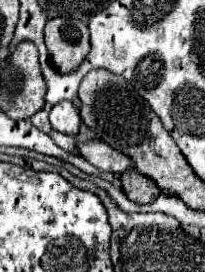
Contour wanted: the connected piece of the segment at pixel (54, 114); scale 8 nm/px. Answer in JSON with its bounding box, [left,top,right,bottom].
[50,102,80,134]

